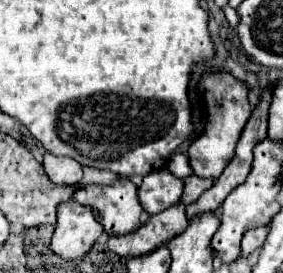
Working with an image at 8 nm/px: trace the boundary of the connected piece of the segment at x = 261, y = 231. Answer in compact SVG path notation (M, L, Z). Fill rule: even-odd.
M257 227L257 229L249 229L243 237L243 243L241 243L241 249L243 249L243 255L249 255L257 249L261 249L261 245L265 243L265 237L267 237L267 229L265 227Z

